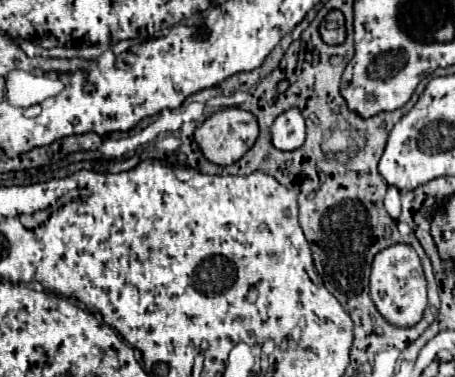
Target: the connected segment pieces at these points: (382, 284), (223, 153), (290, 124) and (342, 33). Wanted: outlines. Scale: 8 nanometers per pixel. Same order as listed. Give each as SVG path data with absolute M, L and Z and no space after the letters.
M406 244L390 246L382 250L372 264L372 278L369 278L370 296L380 314L398 328L412 328L422 320L426 310L426 278L422 264L414 248Z
M224 108L216 114L212 114L196 132L194 132L194 140L198 142L202 154L218 164L218 166L230 166L234 164L236 160L240 160L256 142L258 138L258 122L256 118L242 110L242 108Z
M290 108L290 110L282 112L274 120L270 132L272 132L272 144L278 150L290 152L290 150L300 148L304 144L304 138L306 138L306 134L304 134L304 118L302 118L300 110Z
M332 10L326 14L326 18L320 24L320 36L326 44L336 46L342 44L346 38L346 28L344 28L344 14L338 10Z

